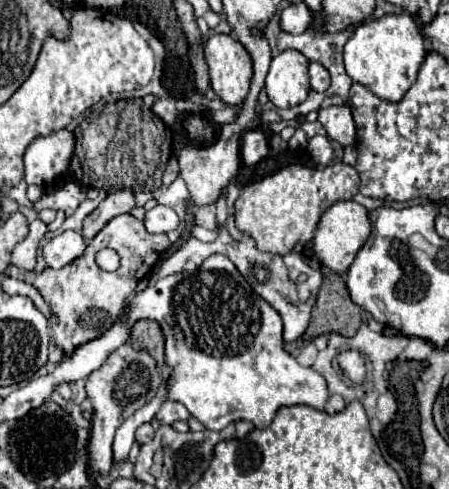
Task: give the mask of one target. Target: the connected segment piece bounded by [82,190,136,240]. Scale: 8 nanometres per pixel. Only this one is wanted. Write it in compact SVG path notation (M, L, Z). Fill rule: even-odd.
M130 190L110 192L110 194L106 196L106 200L102 200L100 206L84 220L82 236L84 236L86 240L92 240L112 218L116 218L116 216L120 216L120 214L128 214L134 206L136 206L134 192L130 192Z

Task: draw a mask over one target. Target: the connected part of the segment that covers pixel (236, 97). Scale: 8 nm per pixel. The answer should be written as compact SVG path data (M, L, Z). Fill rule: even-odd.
M214 34L204 44L204 58L216 96L228 106L242 104L252 80L252 60L244 46L230 34Z

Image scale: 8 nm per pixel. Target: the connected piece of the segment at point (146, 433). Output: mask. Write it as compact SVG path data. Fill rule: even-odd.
M142 424L142 426L136 430L136 442L138 442L140 446L148 444L152 438L154 438L154 430L152 430L150 424Z

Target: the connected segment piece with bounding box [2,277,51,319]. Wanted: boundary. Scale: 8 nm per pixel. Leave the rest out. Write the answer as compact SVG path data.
M6 277L2 284L2 290L11 295L23 295L30 297L36 308L38 308L38 310L40 310L46 318L49 319L51 317L48 305L40 293L32 285L20 280Z

